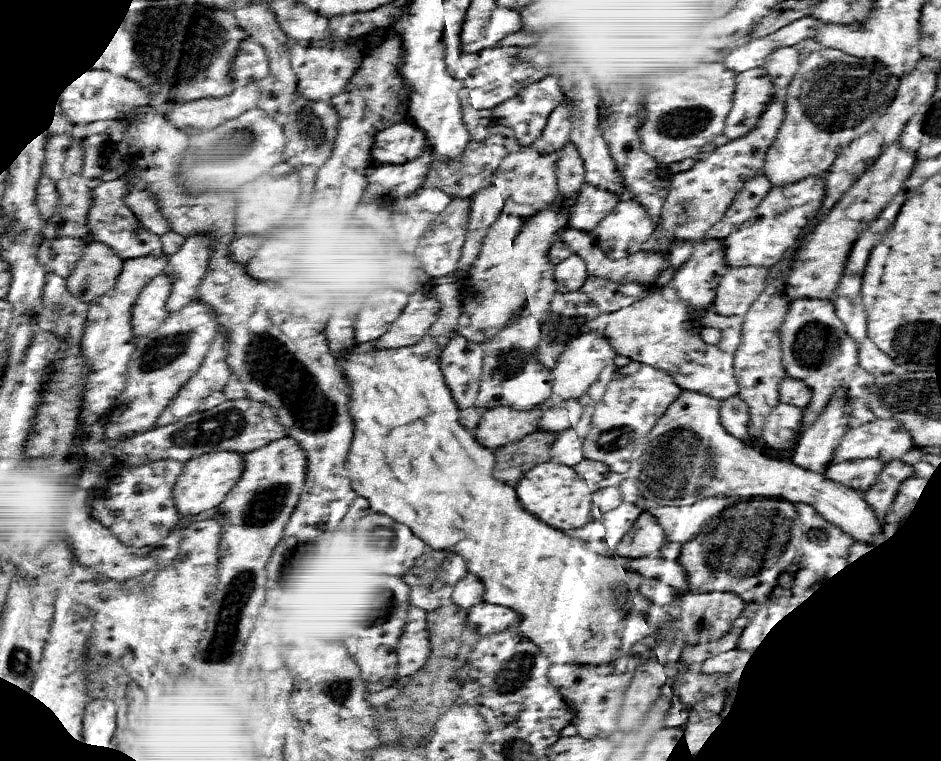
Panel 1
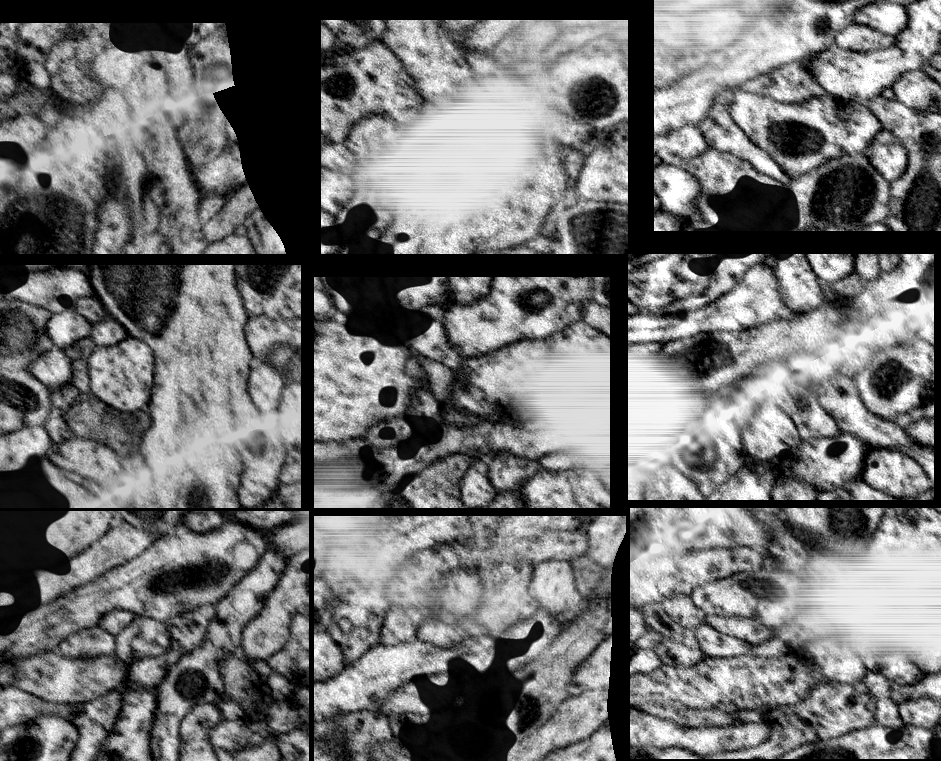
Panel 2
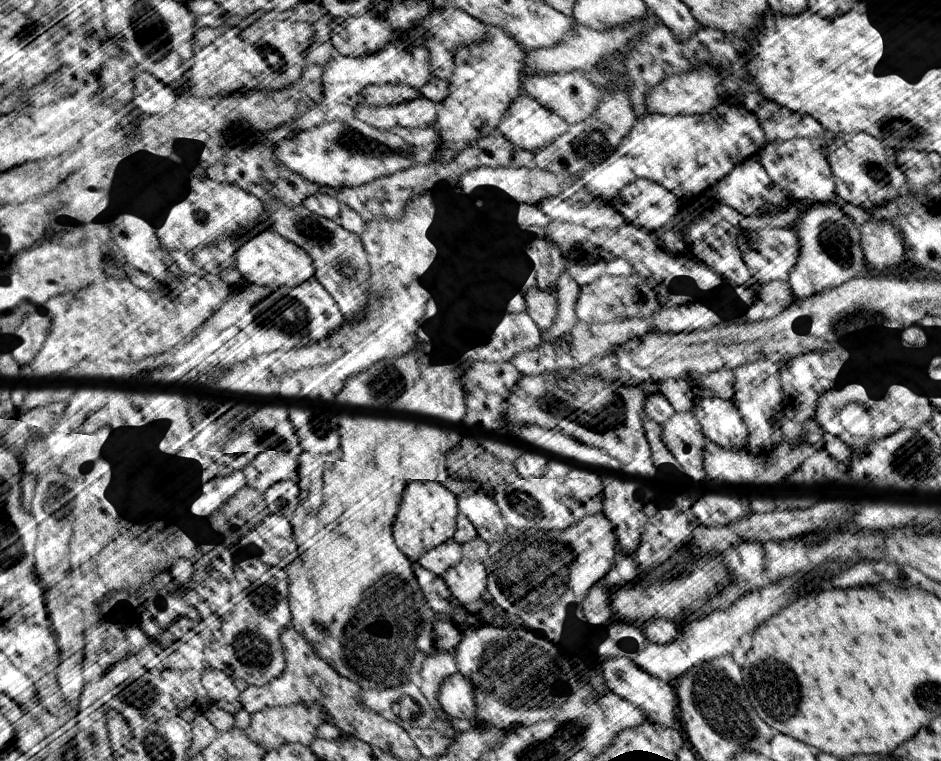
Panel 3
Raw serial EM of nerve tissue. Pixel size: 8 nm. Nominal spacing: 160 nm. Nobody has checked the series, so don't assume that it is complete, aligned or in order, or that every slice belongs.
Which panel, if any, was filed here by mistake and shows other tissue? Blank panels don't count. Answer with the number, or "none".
none

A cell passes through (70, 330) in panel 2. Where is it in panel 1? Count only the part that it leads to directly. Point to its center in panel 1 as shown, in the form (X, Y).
(646, 535)

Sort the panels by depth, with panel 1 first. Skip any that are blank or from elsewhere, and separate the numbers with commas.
1, 3, 2

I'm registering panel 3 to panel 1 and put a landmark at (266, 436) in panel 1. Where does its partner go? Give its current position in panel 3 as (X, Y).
(332, 281)

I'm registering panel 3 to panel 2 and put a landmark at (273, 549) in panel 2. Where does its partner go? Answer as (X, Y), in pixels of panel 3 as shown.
(585, 606)

